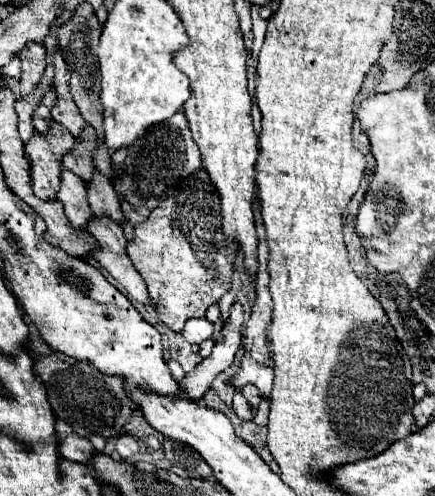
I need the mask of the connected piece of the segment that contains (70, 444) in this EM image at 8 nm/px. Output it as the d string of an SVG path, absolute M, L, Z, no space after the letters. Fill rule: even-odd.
M70 434L62 440L60 444L60 454L66 458L66 460L72 460L72 462L82 462L82 464L88 464L92 454L94 454L94 446L88 438L84 436L78 436L78 434Z

